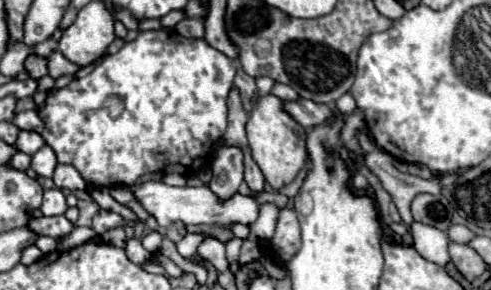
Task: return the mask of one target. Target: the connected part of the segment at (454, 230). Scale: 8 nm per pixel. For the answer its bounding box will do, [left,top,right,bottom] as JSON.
[449,225,475,243]

